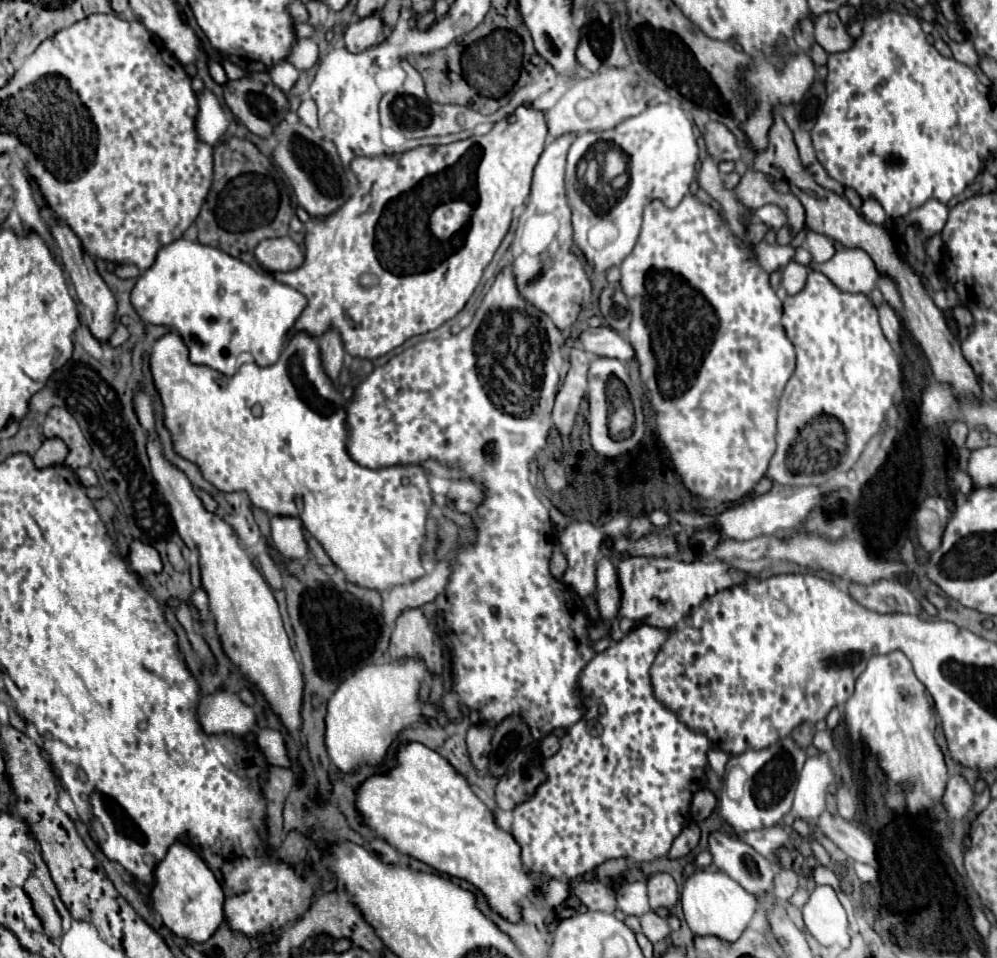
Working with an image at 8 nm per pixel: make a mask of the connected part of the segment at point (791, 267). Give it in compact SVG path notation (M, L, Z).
M789 261L787 267L785 267L783 273L781 273L781 283L783 283L785 291L787 291L789 295L797 295L797 293L805 287L809 271L811 271L809 267L805 267L805 265L797 263L797 261Z

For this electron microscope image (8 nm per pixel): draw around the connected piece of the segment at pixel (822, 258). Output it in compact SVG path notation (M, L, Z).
M807 233L805 237L805 243L813 255L813 261L815 263L825 263L833 257L835 249L833 249L833 239L827 239L825 235L819 235L819 233Z

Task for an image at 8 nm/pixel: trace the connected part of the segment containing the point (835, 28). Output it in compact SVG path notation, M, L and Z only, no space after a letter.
M823 13L815 19L815 41L817 37L827 53L841 53L853 47L853 39L837 13Z

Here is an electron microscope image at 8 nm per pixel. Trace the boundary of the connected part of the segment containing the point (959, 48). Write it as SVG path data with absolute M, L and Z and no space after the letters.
M965 39L963 43L955 43L955 41L945 41L949 47L951 47L951 51L953 51L953 57L959 61L959 63L963 63L963 65L967 65L967 67L977 67L979 65L979 55L977 55L977 51L975 51L975 47L973 47L973 43L969 41L969 39Z

